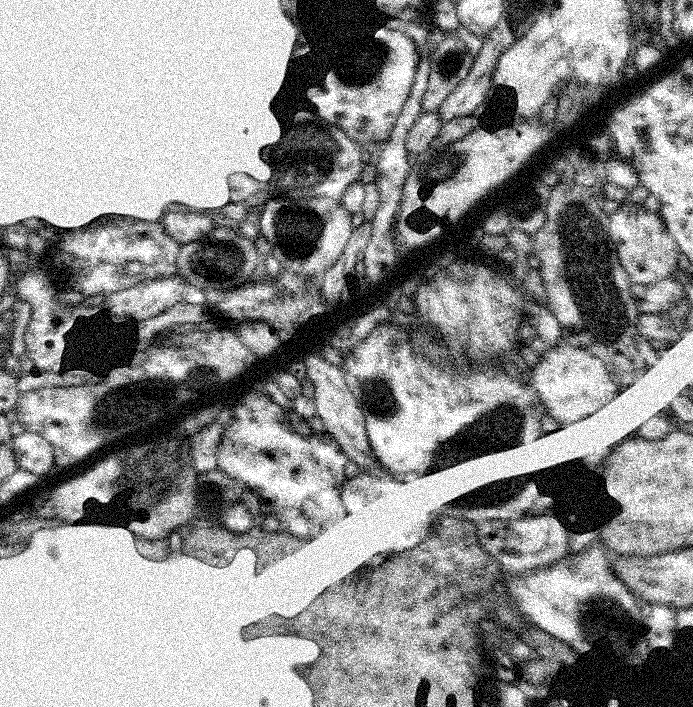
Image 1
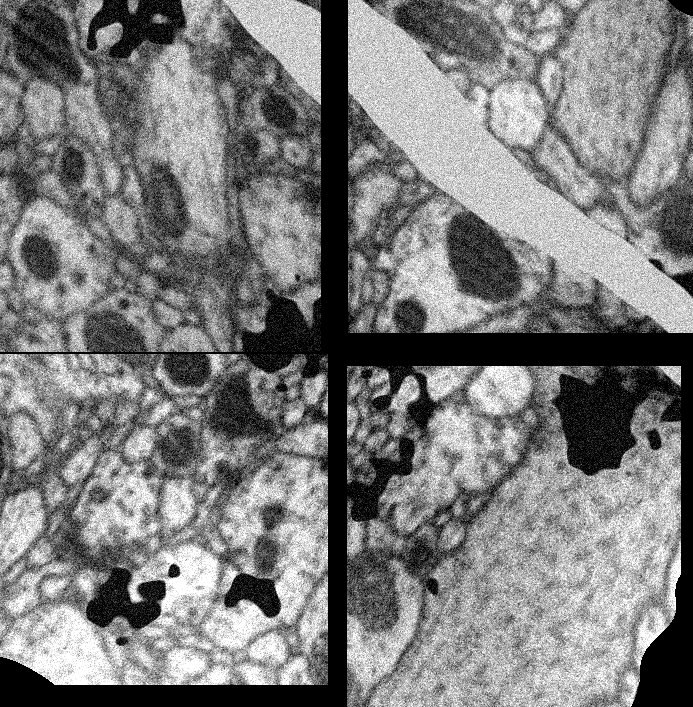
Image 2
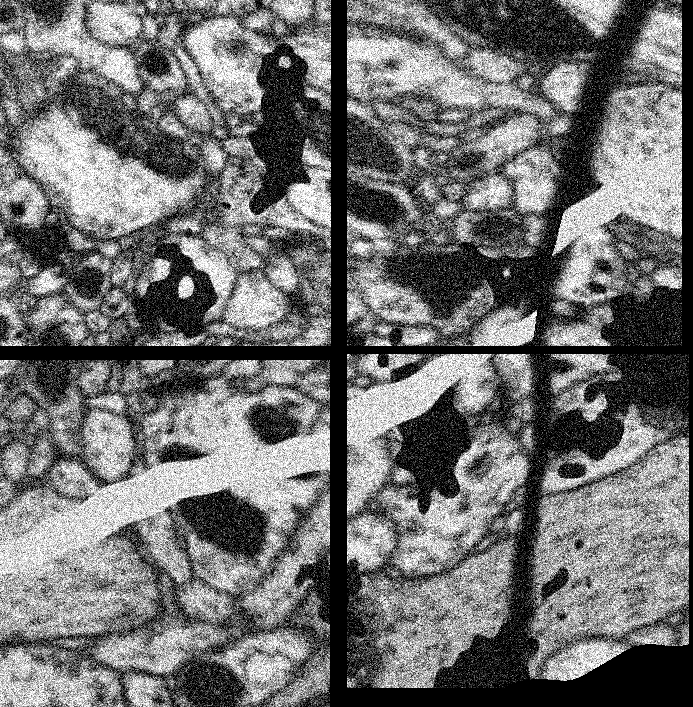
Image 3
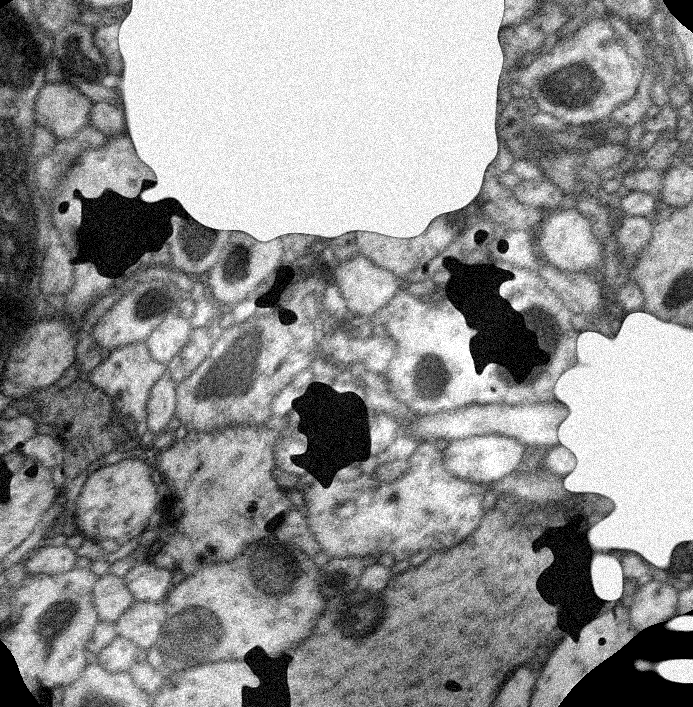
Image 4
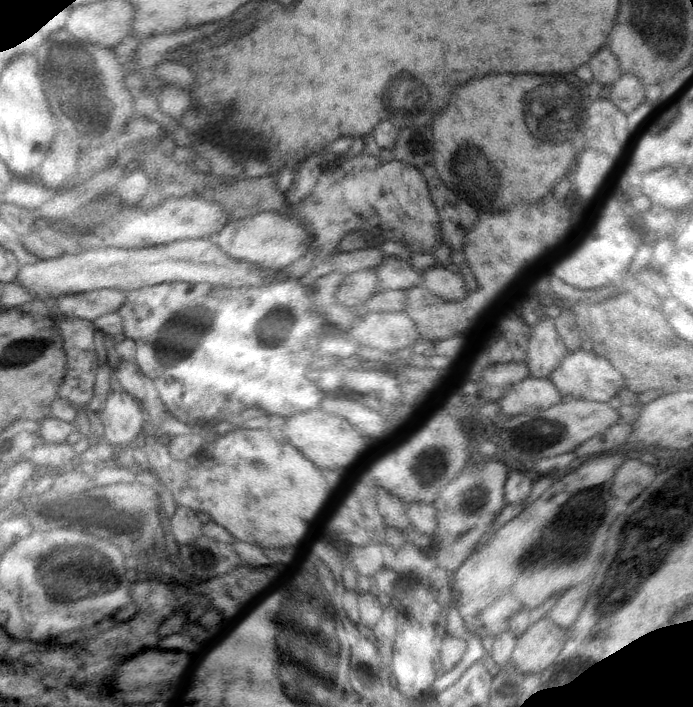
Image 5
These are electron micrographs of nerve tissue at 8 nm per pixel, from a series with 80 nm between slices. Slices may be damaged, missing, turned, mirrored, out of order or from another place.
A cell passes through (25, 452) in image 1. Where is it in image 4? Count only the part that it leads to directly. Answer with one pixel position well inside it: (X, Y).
(148, 583)

